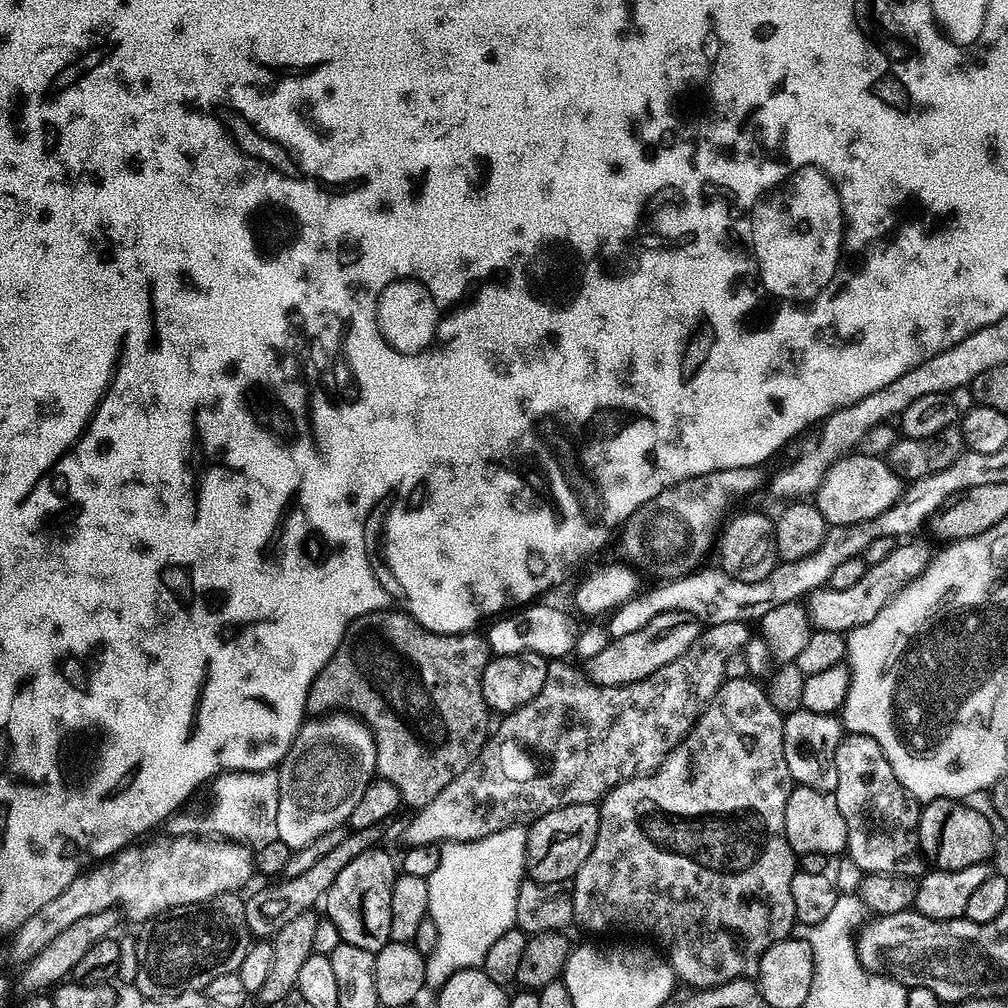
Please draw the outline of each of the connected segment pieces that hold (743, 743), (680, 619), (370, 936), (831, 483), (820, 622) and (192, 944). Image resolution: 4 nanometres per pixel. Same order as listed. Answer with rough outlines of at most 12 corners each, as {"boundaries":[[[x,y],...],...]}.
{"boundaries":[[[725,680],[599,801],[575,923],[689,989],[797,927],[784,716]],[[658,614],[586,662],[593,683],[644,680],[694,646],[701,620]],[[380,846],[346,862],[322,901],[341,941],[392,940],[398,875]],[[849,454],[814,503],[830,526],[878,518],[905,481],[887,459]],[[920,539],[897,543],[855,586],[808,593],[813,629],[847,634],[876,617],[931,563]],[[244,900],[168,908],[136,936],[146,1000],[239,972]]]}

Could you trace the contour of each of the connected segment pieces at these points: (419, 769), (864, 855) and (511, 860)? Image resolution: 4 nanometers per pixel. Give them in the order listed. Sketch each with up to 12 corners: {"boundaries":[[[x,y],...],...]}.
{"boundaries":[[[367,612],[309,717],[372,732],[379,779],[425,808],[490,735],[479,631]],[[845,735],[834,795],[864,874],[923,876],[920,808],[882,746]],[[527,827],[440,848],[424,978],[481,967],[515,925]]]}

